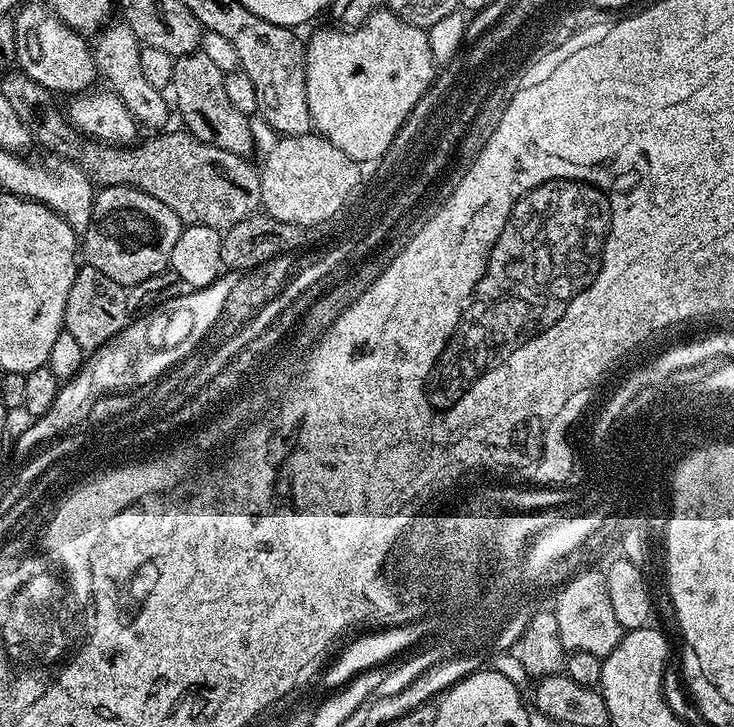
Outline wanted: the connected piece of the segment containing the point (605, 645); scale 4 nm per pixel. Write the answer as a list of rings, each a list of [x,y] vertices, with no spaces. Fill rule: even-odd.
[[[585,570],[569,576],[559,585],[560,593],[556,596],[556,605],[550,611],[558,618],[558,638],[562,638],[562,646],[568,652],[585,652],[598,657],[606,657],[614,646],[623,638],[625,629],[614,614],[610,593],[606,590],[604,572]]]

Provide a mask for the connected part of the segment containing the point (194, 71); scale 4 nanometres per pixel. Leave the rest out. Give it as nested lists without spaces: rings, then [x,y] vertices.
[[[197,50],[188,56],[175,57],[176,65],[172,75],[171,91],[176,91],[174,108],[180,111],[184,119],[183,127],[188,135],[206,142],[210,146],[218,146],[218,150],[226,150],[230,154],[248,158],[253,155],[252,125],[249,117],[234,110],[224,85],[225,72],[214,66],[206,54]]]

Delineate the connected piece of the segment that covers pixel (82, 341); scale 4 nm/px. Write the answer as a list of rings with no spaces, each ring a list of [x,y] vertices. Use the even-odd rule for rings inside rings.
[[[81,267],[64,300],[63,331],[69,332],[74,342],[78,342],[78,346],[82,346],[85,353],[89,353],[112,340],[127,327],[129,321],[128,294],[125,285],[114,282],[114,278],[106,278],[102,270]]]

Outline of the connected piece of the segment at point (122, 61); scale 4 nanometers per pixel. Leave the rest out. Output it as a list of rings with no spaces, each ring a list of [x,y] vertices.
[[[123,22],[109,23],[95,37],[94,55],[96,68],[101,77],[108,79],[107,87],[116,93],[118,99],[130,110],[130,114],[136,120],[137,125],[144,124],[148,130],[164,130],[169,127],[168,108],[170,112],[170,100],[164,97],[165,93],[159,88],[150,86],[142,71],[142,58],[140,57],[140,40],[130,30],[130,26]]]

